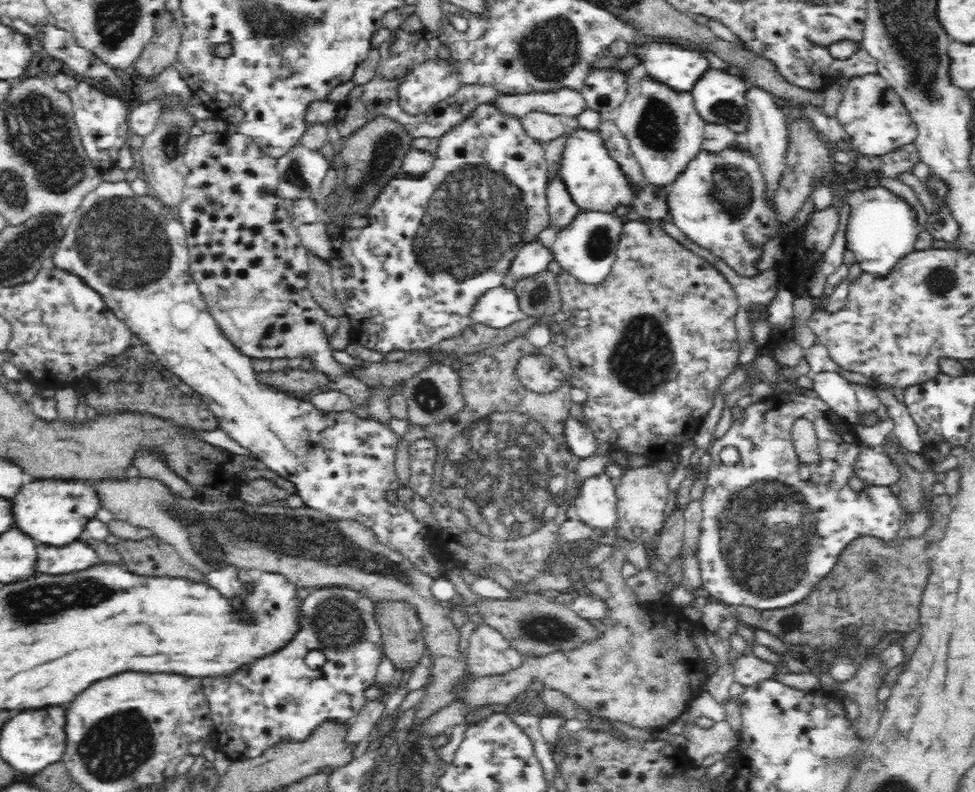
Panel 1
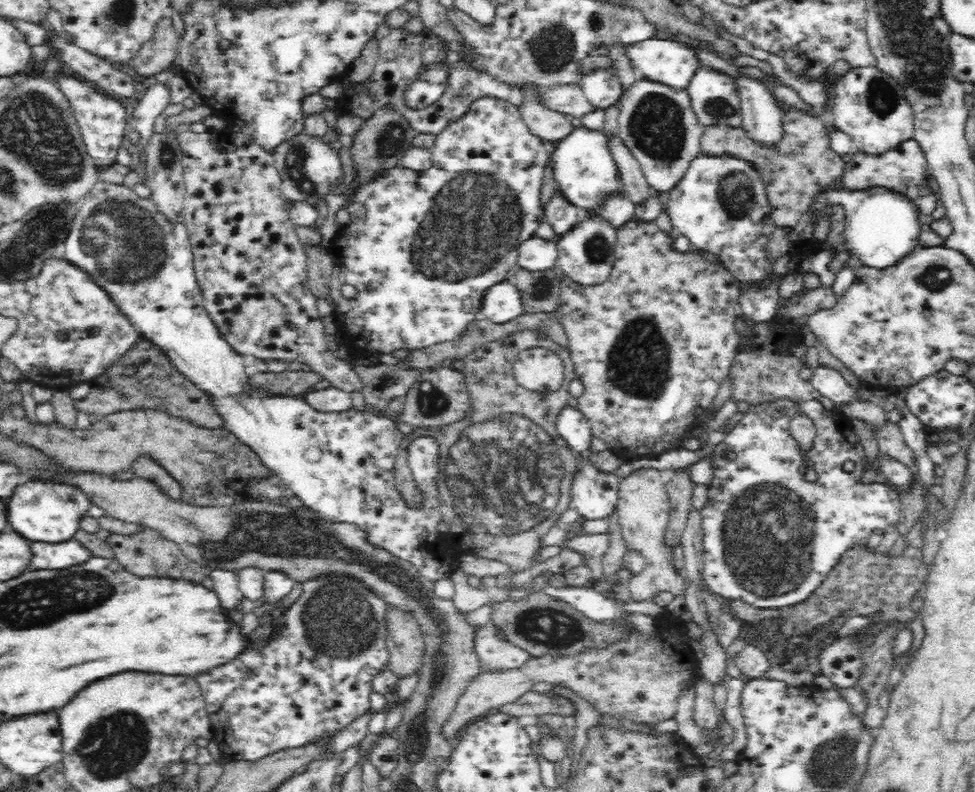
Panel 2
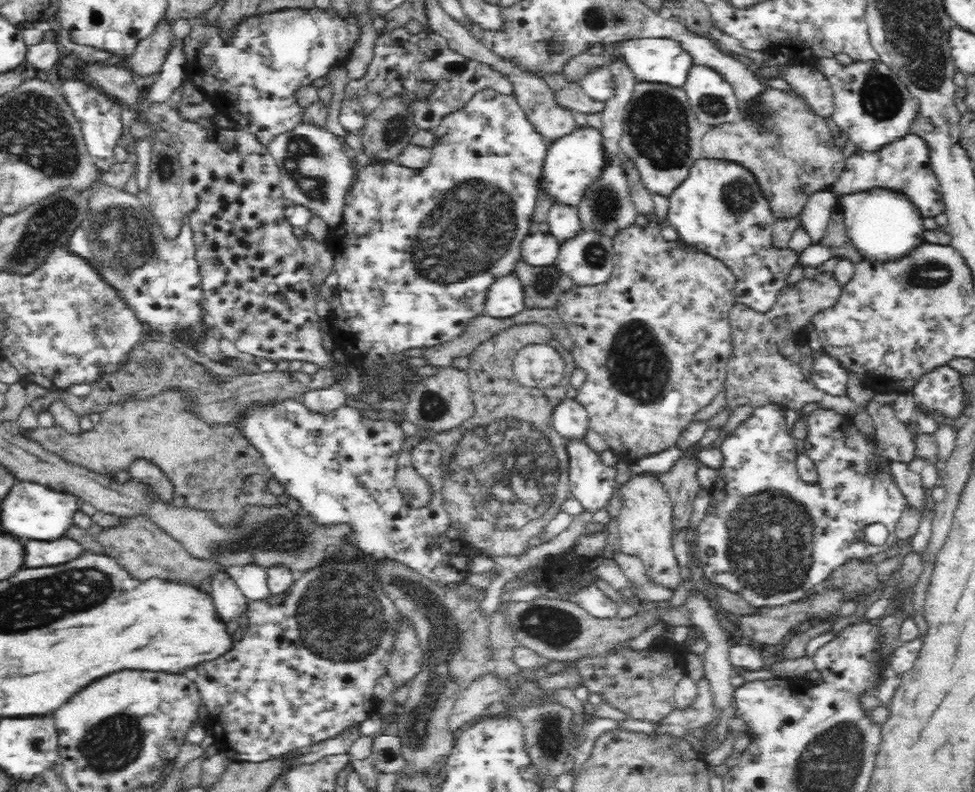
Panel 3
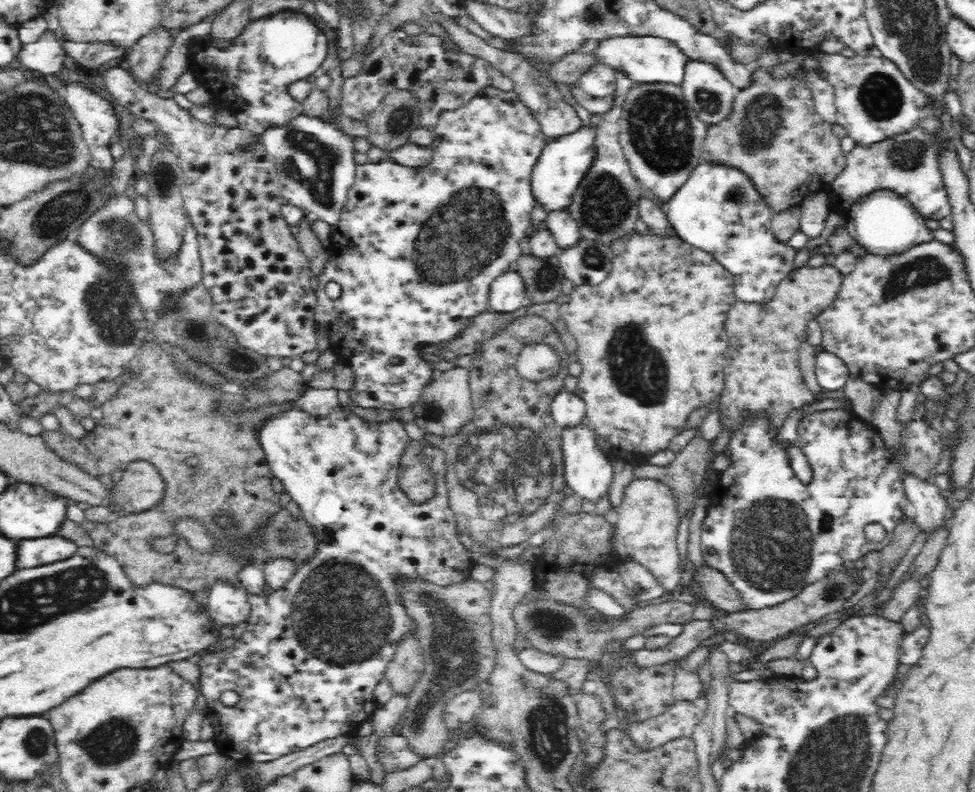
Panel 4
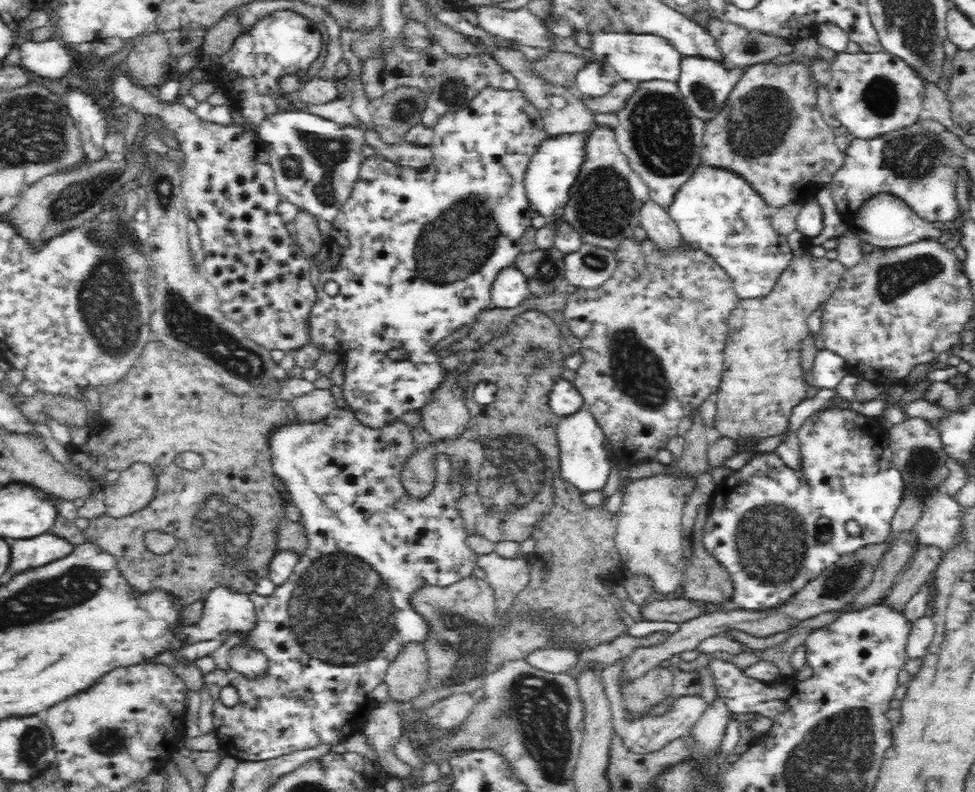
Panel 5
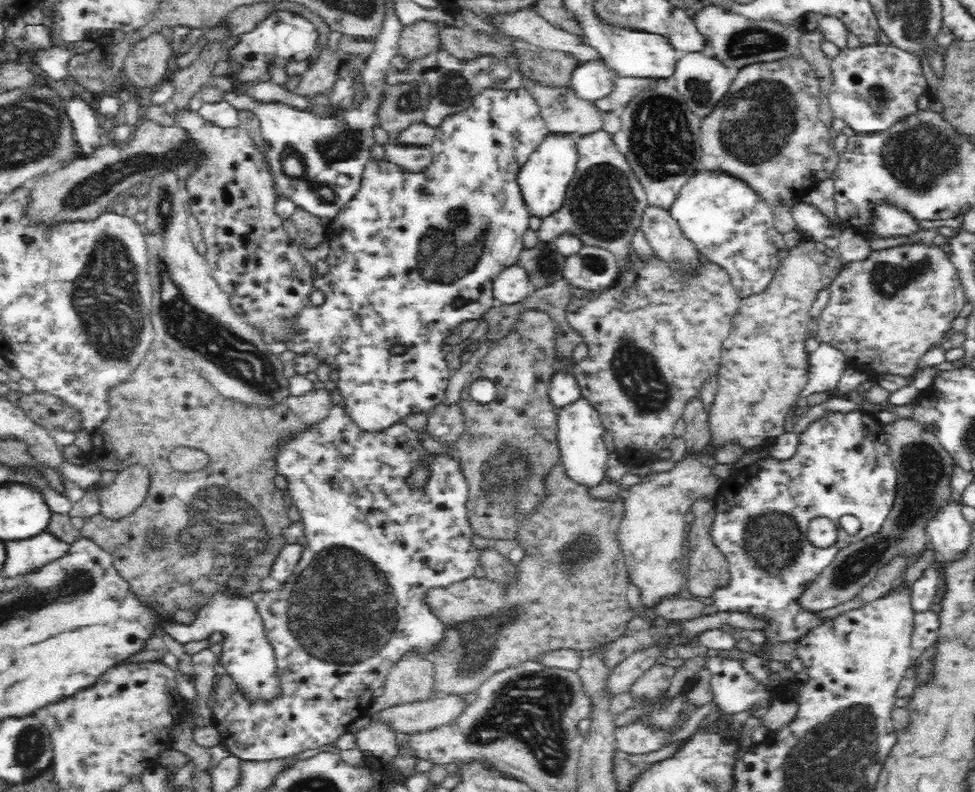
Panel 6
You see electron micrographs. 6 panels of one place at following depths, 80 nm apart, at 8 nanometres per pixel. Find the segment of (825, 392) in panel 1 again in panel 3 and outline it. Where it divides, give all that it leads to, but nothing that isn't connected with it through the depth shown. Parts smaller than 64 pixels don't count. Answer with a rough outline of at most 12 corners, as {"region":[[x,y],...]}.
{"region":[[831,354],[814,359],[811,382],[843,394],[849,371]]}

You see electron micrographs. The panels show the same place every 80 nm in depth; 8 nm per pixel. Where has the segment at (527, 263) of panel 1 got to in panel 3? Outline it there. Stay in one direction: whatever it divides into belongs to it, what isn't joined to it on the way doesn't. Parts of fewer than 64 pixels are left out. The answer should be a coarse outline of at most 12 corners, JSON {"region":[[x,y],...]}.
{"region":[[534,229],[521,242],[521,258],[536,266],[556,261],[560,247]]}

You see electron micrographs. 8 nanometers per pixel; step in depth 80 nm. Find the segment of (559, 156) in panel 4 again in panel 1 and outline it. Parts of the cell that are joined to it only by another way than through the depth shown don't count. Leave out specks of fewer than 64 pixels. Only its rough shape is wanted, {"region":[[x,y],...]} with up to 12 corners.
{"region":[[604,136],[565,138],[557,179],[583,212],[633,199]]}

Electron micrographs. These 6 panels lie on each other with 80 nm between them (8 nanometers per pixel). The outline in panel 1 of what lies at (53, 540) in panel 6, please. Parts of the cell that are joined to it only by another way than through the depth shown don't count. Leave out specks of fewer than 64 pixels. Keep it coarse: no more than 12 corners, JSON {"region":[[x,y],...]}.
{"region":[[82,540],[36,546],[36,572],[66,574],[98,562]]}

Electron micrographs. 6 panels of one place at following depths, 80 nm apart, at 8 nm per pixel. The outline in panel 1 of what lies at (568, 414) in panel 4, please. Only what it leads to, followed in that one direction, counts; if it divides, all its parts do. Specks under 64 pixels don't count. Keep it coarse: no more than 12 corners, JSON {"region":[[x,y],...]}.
{"region":[[586,420],[563,421],[564,444],[576,458],[595,454],[598,440]]}

